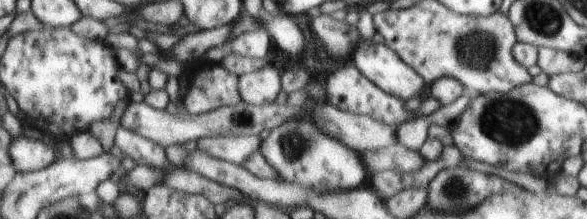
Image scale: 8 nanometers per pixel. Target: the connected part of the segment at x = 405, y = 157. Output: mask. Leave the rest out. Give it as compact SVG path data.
M389 144L384 148L360 152L365 161L366 172L373 175L375 172L392 171L400 174L418 172L424 164L424 158L418 151L412 152L400 144Z

